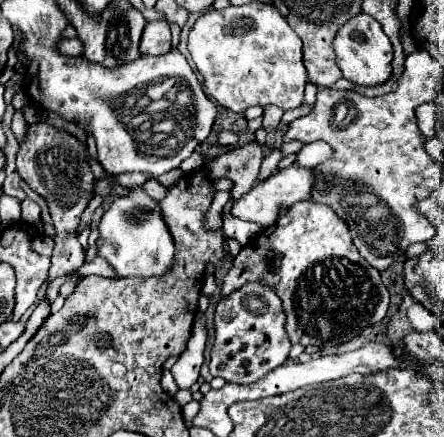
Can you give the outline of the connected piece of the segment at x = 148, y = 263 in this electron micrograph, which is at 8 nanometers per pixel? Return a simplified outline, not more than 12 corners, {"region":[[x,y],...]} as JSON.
{"region":[[141,187],[103,215],[97,255],[155,277],[175,245]]}

